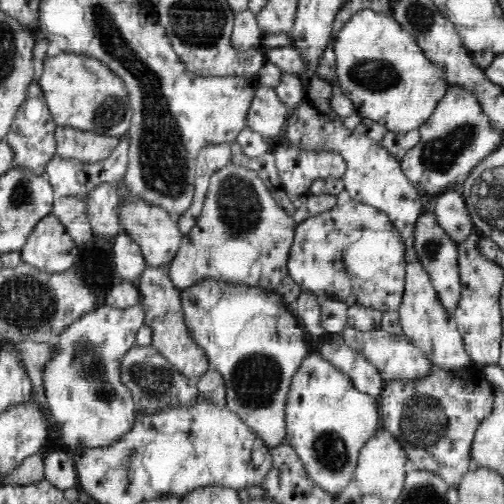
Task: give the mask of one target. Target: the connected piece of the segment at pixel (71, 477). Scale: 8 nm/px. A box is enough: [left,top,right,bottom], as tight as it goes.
[43,450,77,491]

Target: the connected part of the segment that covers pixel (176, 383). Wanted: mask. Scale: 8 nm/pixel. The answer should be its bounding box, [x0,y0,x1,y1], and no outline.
[121,344,201,414]

